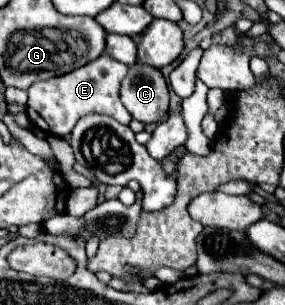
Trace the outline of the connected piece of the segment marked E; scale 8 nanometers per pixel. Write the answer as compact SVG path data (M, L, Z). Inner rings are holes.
M103 54L97 60L69 72L63 76L57 76L55 80L43 80L31 84L27 90L29 102L27 102L27 116L31 124L45 134L53 136L67 136L75 122L85 114L107 114L123 124L131 122L131 114L125 110L125 106L119 100L119 86L123 76L129 72L129 66L123 62L113 60L111 56Z

